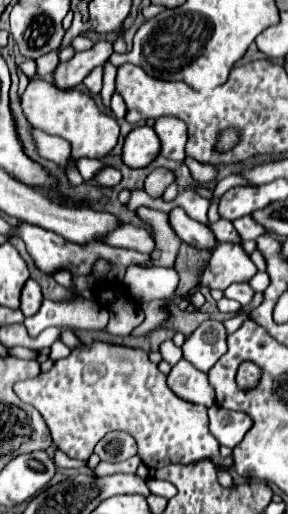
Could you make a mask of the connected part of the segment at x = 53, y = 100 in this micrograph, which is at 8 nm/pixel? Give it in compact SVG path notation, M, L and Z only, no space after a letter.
M32 80L22 96L22 110L26 120L34 126L40 128L48 134L56 134L66 138L72 144L72 158L104 158L112 152L112 148L118 142L120 126L118 122L102 112L94 98L80 92L80 90L70 90L70 92L58 92L50 82L46 80Z

